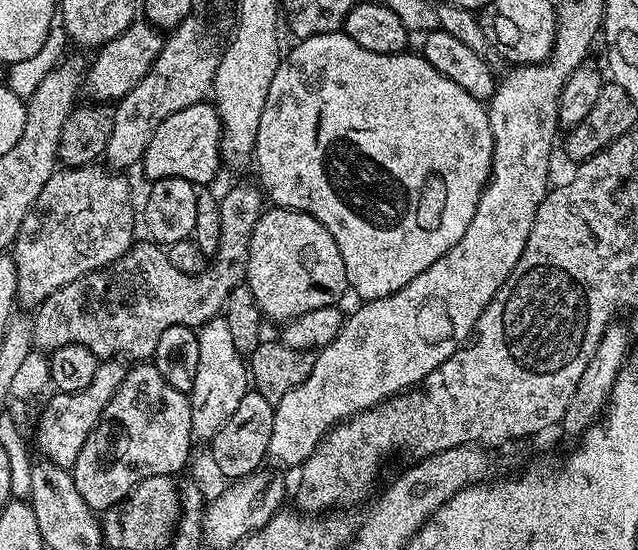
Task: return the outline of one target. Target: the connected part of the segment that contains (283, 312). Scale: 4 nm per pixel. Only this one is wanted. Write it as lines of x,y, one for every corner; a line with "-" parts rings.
275,206
265,210
254,226
254,234
250,238
250,262
246,282
261,313
269,321
280,320
279,322
287,322
310,310
336,304
343,298
344,292
349,291
346,266
342,266
342,254
338,250
338,242
330,238
330,230
326,230
326,226
322,226
322,222
318,222
318,218
310,214

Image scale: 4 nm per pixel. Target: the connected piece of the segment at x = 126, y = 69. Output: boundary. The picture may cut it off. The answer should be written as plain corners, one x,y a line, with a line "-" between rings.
133,22
125,32
118,34
118,38
106,42
103,48
93,55
96,57
90,60
84,73
83,91
89,92
92,95
89,97
96,102
120,101
123,96
130,94
130,90
134,90
134,86
138,86
138,82
142,82
142,78
146,78
150,66
154,66
164,46
164,41
165,37
155,25

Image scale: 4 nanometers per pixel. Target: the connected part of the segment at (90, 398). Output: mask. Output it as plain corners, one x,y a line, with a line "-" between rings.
116,358
101,359
90,386
77,392
56,392
45,402
44,409
40,412
40,421
36,424
36,446
34,442
35,451
37,448
43,459
69,470
76,465
78,454
82,454
82,446
86,446
86,438
126,378
128,368
119,363
123,364

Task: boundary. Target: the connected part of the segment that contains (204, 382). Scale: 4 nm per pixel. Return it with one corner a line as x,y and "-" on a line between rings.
223,315
201,324
198,338
198,374
194,374
194,386
190,393
192,402
192,434
197,441
211,442
226,426
230,414
238,407
238,402
250,390
250,373
245,360
234,346
230,326
226,326

